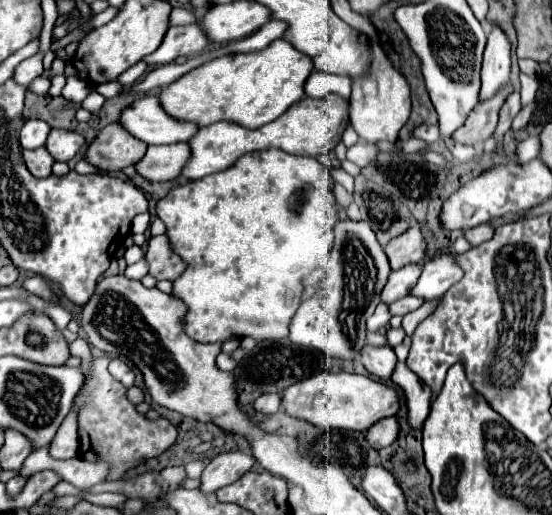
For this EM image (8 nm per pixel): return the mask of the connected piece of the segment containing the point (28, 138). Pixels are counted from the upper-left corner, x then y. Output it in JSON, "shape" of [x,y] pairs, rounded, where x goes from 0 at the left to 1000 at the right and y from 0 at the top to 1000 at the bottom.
{"shape":[[[53,231],[45,235],[38,258],[34,258],[34,274],[42,289],[67,289],[78,285],[85,274],[85,239],[71,235],[71,231]]]}

